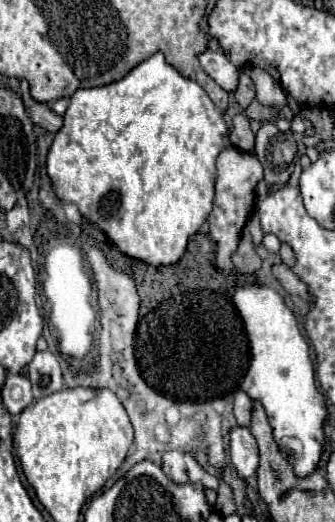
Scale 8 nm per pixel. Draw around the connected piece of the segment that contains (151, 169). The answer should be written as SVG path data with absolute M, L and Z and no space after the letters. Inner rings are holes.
M155 53L153 57L149 57L147 61L143 61L141 65L137 65L129 75L125 75L121 81L103 85L103 87L93 87L93 89L77 89L75 95L71 97L71 105L65 111L63 117L63 127L55 133L55 139L49 147L47 153L47 175L51 179L53 191L57 195L57 199L61 203L75 203L81 211L83 217L87 217L91 223L95 223L117 247L121 253L145 261L149 265L173 265L177 263L187 247L187 241L191 235L197 233L197 229L205 223L205 219L211 213L213 207L213 197L215 197L215 177L217 177L217 169L215 169L215 159L221 153L221 149L229 147L229 127L223 121L223 113L213 105L213 101L209 99L209 95L203 91L203 87L199 87L195 81L185 79L179 75L177 69L173 69L165 57L161 53Z

